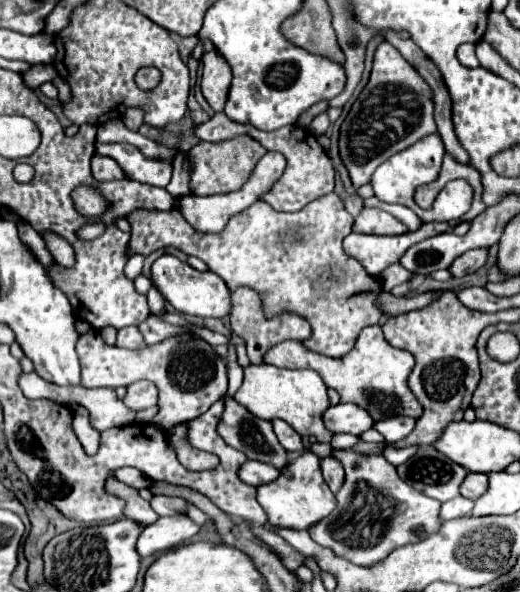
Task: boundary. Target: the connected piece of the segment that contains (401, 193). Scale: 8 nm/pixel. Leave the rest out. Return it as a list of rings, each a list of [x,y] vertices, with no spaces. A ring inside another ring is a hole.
[[[429,134],[425,136],[421,142],[415,142],[413,146],[409,146],[407,150],[391,156],[387,162],[383,162],[371,178],[371,186],[375,190],[375,196],[383,202],[391,202],[391,204],[403,204],[407,208],[411,208],[423,222],[431,222],[435,218],[433,210],[423,210],[415,204],[415,190],[419,186],[431,184],[433,180],[437,180],[439,170],[441,170],[441,162],[443,162],[443,142],[439,138],[439,134]]]

